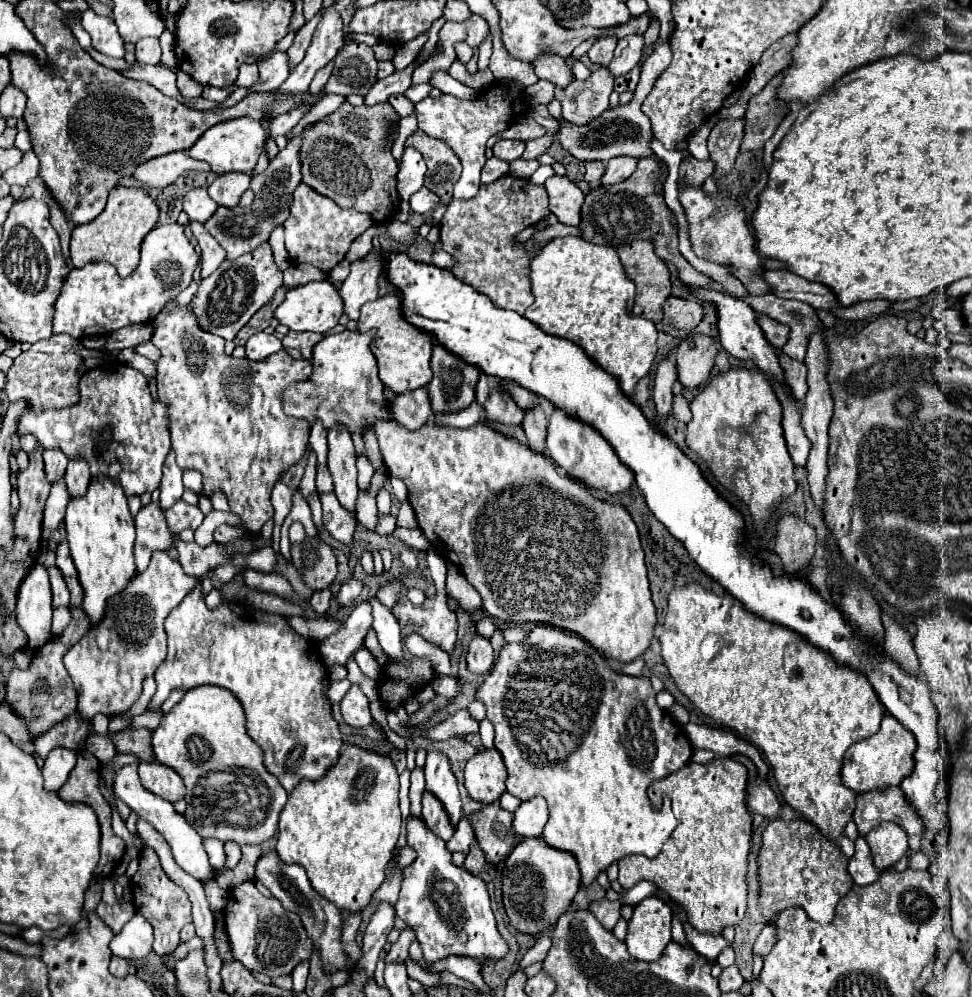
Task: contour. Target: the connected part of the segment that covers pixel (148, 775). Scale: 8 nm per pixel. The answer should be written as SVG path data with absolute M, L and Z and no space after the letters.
M140 762L138 764L138 776L140 776L142 786L148 792L152 792L152 794L156 794L168 802L178 802L184 798L182 778L178 778L178 774L164 764Z

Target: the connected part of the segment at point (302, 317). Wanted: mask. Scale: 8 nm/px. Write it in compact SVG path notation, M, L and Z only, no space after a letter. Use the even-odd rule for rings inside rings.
M328 280L308 282L308 284L302 284L302 286L296 286L294 290L290 290L286 294L286 300L276 308L274 316L282 326L286 326L290 330L312 330L312 332L324 334L338 324L338 320L342 316L342 298Z

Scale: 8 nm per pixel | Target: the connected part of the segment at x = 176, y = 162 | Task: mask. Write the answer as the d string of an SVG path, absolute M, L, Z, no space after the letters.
M170 152L166 156L158 156L150 162L146 160L146 162L138 164L138 170L134 170L132 176L146 186L166 188L184 170L210 170L210 164L186 156L186 152Z

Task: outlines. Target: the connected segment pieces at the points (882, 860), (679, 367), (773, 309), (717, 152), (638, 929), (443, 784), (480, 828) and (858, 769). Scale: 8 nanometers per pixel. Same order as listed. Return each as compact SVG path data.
M882 822L876 824L866 836L866 842L870 846L874 866L878 870L886 870L894 866L908 850L908 836L898 824Z
M690 336L678 344L674 354L678 380L684 388L694 390L702 386L712 370L712 356L718 352L718 344L708 336Z
M774 294L766 296L748 296L744 298L758 314L768 314L770 318L784 322L792 328L790 342L782 348L782 352L790 354L794 360L804 360L806 356L806 346L808 346L808 336L810 332L818 330L822 322L816 316L816 310L810 308L808 304L802 304L798 300L782 300Z
M742 118L738 120L720 120L710 136L708 136L708 152L710 158L716 162L716 180L724 174L730 172L734 166L734 160L738 156L738 148L744 136L744 122Z
M644 898L628 922L626 946L636 960L654 962L670 942L672 910L658 898Z
M428 752L426 766L424 766L424 778L426 778L426 792L432 796L438 796L442 800L446 814L450 816L452 824L456 826L462 818L462 804L458 796L458 784L450 770L448 758L438 752Z
M488 804L472 814L476 840L490 864L504 862L518 844L518 836L512 830L512 818L512 812L502 810L498 804Z
M884 714L884 720L876 734L852 744L846 750L840 772L842 784L846 784L846 788L850 788L856 794L884 790L888 786L900 786L904 776L910 776L910 772L914 770L914 752L916 752L914 734L906 730L894 716Z

